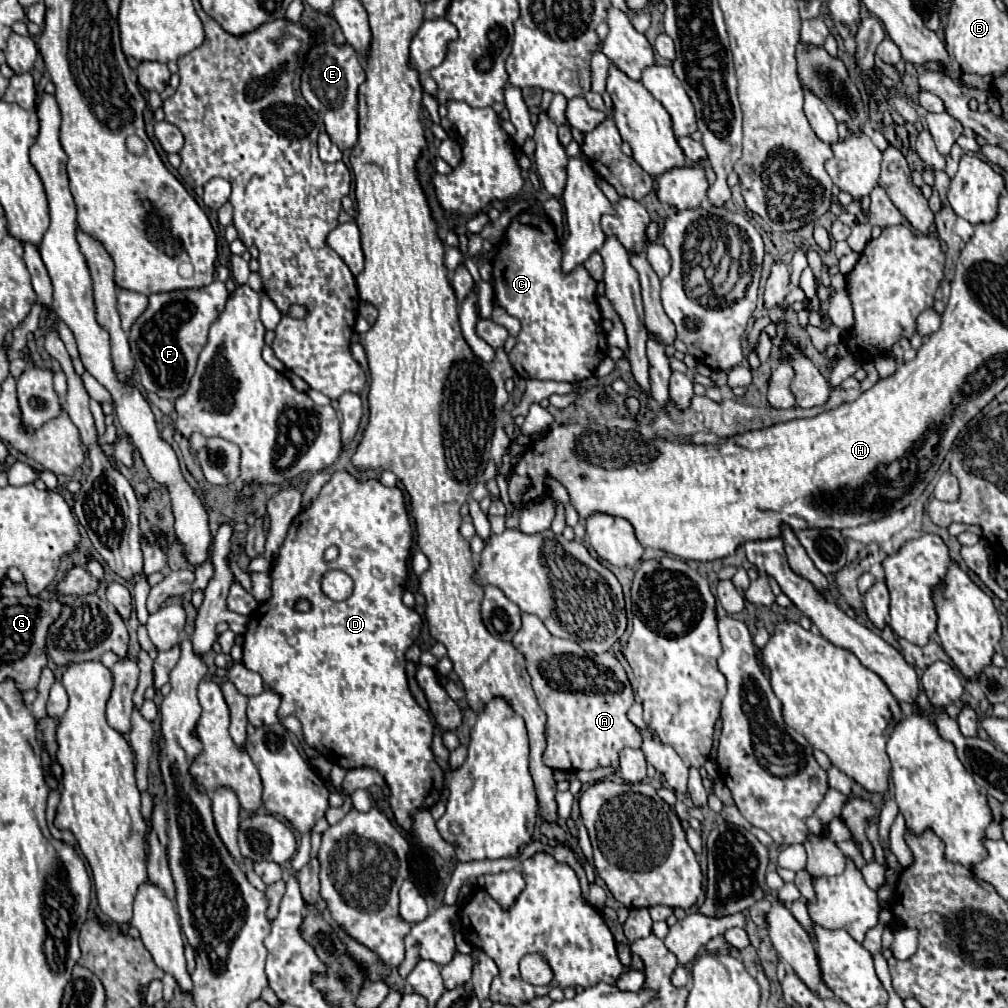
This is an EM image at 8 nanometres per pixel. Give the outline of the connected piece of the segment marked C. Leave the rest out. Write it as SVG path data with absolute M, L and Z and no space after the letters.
M520 212L512 218L506 242L502 244L498 256L494 258L492 266L492 278L494 278L494 292L496 302L506 308L506 312L520 320L520 342L510 352L510 362L520 374L520 378L538 378L538 380L566 380L566 382L578 382L588 376L592 376L598 368L598 364L608 356L608 342L606 332L602 330L602 316L596 302L596 282L590 278L584 266L578 266L574 274L564 276L560 272L560 260L562 250L560 242L554 236L554 226L550 220L544 220L540 216L532 216L528 212Z

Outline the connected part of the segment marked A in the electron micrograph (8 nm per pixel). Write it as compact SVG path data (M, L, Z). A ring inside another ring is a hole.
M522 614L522 628L516 632L512 644L524 654L526 670L532 676L532 688L536 692L540 708L546 712L546 750L542 762L552 770L596 770L596 768L618 768L618 754L622 748L640 748L642 734L626 718L626 712L634 704L632 688L624 668L612 654L586 654L576 642L552 636L542 620L534 614Z

